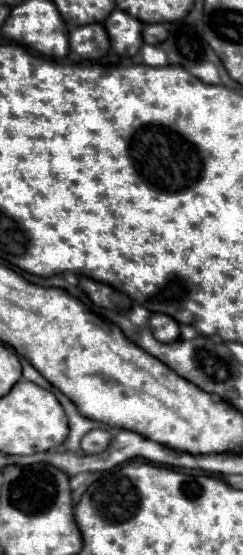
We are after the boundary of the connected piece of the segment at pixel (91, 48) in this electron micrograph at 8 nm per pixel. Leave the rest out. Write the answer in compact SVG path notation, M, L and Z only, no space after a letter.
M102 23L82 25L70 31L70 49L84 59L100 59L110 49L110 39Z

